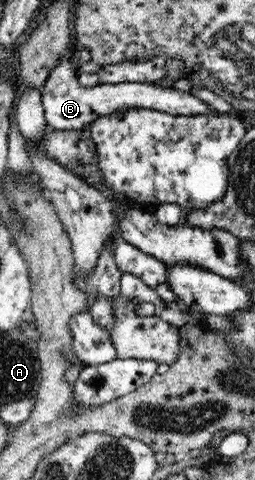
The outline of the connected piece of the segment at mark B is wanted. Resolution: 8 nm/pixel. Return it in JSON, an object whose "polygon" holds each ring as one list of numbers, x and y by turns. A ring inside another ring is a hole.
{"polygon":[[64,56,55,65,49,79,45,81,41,89,42,106,48,127,57,131,80,131,97,121,103,115,127,111,127,109,154,109,164,111,169,115,219,115,215,109,209,109,208,105,193,94,180,92,170,87,162,87,151,83,103,83,95,87,83,87,78,80,77,70,73,69,69,60]]}

